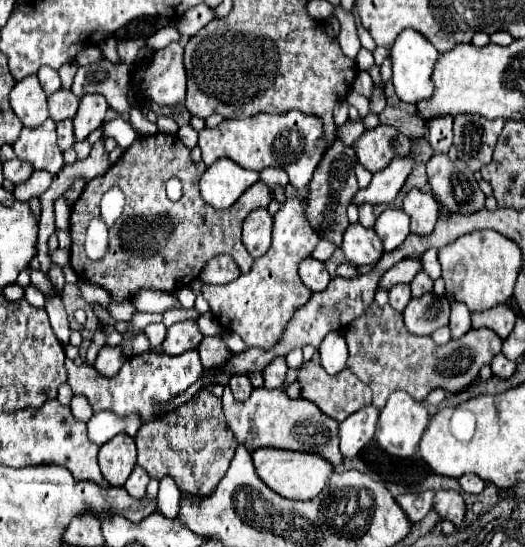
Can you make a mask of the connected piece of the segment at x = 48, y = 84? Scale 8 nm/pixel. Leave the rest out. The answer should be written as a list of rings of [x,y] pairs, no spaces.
[[[41,67],[41,71],[39,71],[37,75],[39,75],[39,83],[41,83],[41,87],[43,87],[43,91],[45,91],[45,95],[47,95],[47,97],[61,89],[59,73],[57,73],[57,71],[53,71],[51,67]]]

